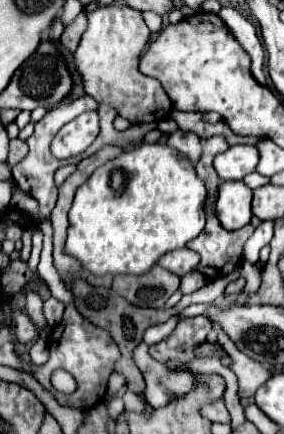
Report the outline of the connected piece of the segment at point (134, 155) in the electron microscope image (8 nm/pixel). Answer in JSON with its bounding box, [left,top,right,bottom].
[64,143,206,277]

